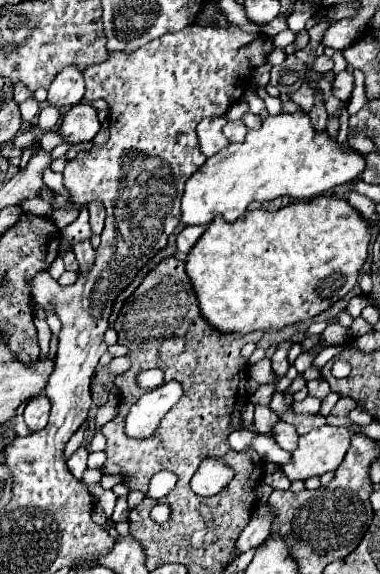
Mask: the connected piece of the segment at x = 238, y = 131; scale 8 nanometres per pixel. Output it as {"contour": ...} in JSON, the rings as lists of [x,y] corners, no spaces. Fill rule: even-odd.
{"contour":[[[229,121],[229,123],[223,127],[223,133],[225,133],[225,137],[227,137],[231,143],[241,143],[241,141],[245,139],[247,127],[243,125],[243,121]]]}

